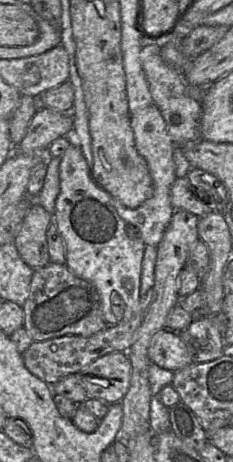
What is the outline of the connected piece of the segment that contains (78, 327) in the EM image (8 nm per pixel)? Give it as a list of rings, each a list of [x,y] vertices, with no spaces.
[[[50,262],[34,269],[27,300],[23,305],[24,324],[33,341],[44,341],[65,335],[90,337],[108,325],[103,319],[96,288],[75,276],[65,264]]]

